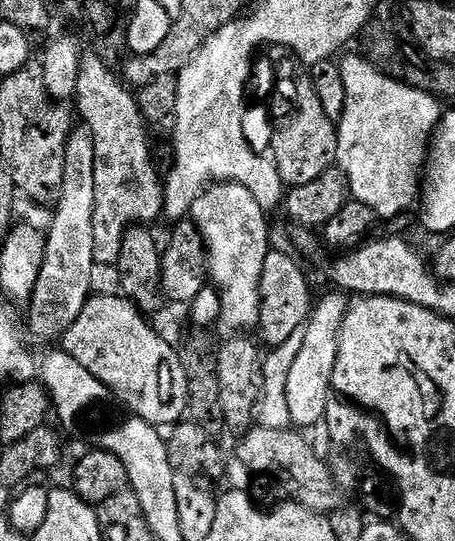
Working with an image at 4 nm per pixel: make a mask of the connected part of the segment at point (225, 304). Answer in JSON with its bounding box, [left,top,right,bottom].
[189,182,269,334]

